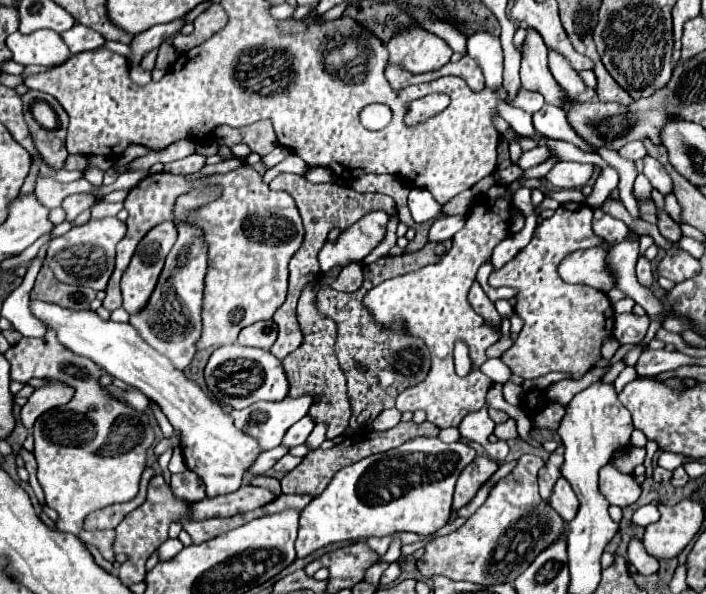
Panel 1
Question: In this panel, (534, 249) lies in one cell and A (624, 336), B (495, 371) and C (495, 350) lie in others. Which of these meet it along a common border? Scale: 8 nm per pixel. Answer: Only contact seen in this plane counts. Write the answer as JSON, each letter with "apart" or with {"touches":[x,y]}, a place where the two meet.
{"A":{"touches":[613,325]},"B":{"touches":[506,364]},"C":{"touches":[508,349]}}

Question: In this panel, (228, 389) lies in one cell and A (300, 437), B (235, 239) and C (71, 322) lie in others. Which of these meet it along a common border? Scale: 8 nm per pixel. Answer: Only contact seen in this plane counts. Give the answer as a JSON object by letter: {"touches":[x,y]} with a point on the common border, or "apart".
{"A":"apart","B":{"touches":[225,344]},"C":{"touches":[217,399]}}

